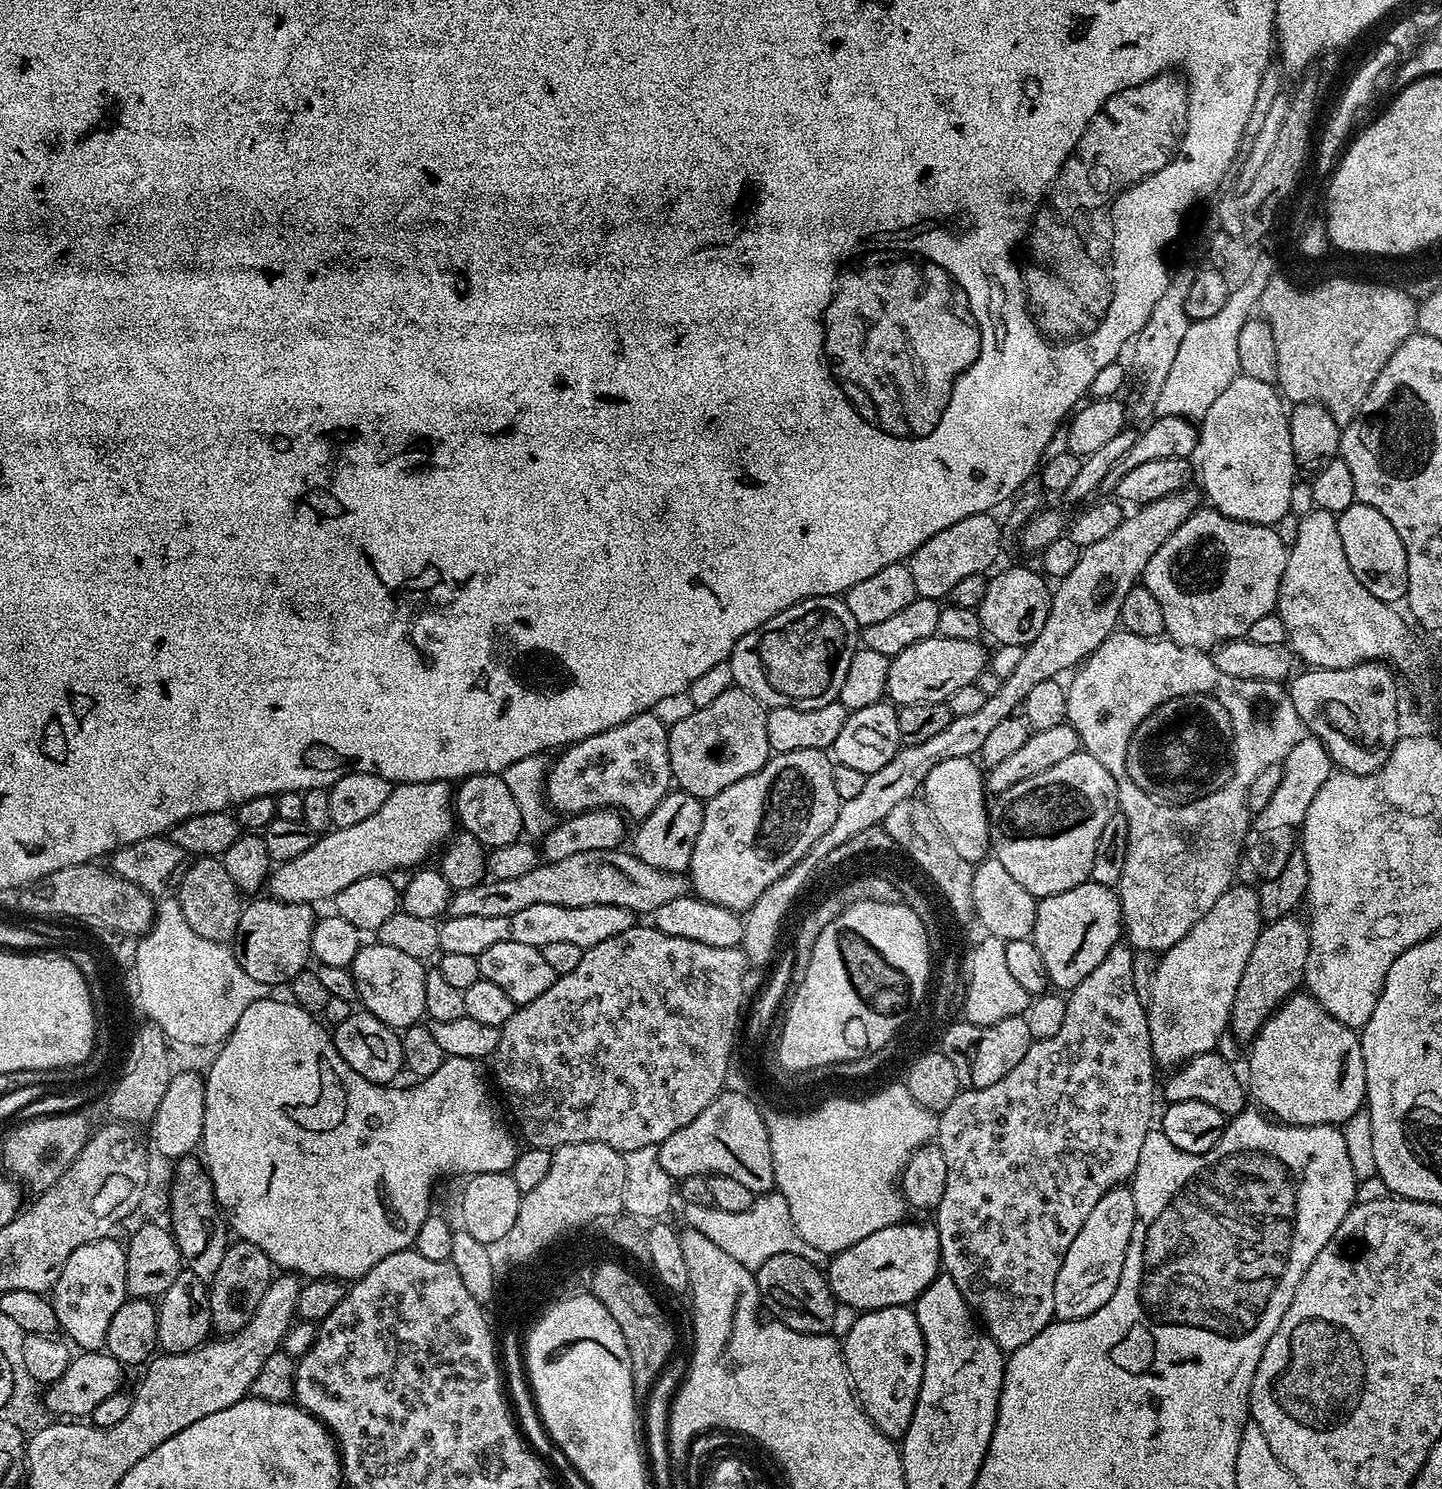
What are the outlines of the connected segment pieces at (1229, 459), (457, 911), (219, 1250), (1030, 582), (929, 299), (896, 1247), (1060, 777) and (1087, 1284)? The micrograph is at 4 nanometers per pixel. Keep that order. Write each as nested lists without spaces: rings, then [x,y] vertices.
[[[1239,375],[1201,417],[1196,451],[1202,472],[1200,484],[1216,511],[1235,520],[1269,526],[1289,515],[1296,463],[1288,413],[1274,384]]]
[[[615,848],[586,850],[582,854],[570,854],[570,858],[562,858],[562,862],[537,863],[530,874],[521,874],[518,878],[488,878],[478,886],[457,888],[452,893],[447,915],[454,918],[506,918],[518,914],[518,910],[539,904],[567,908],[606,904],[627,908],[633,914],[654,914],[658,906],[666,906],[666,902],[674,902],[674,898],[689,895],[690,880],[685,873],[654,868],[631,851],[624,851]]]
[[[195,1155],[179,1157],[175,1161],[176,1173],[172,1176],[172,1224],[170,1231],[180,1251],[180,1259],[187,1271],[198,1274],[210,1282],[226,1258],[230,1243],[230,1229],[222,1215],[222,1209],[212,1193],[212,1180],[208,1170]]]
[[[1008,568],[989,579],[978,611],[983,635],[993,636],[997,645],[1027,646],[1034,642],[1034,638],[1038,638],[1038,634],[1042,634],[1042,626],[1046,626],[1046,618],[1052,613],[1053,589],[1049,581],[1033,568]]]
[[[877,250],[863,253],[855,263],[845,267],[839,273],[832,300],[824,312],[824,355],[828,357],[832,365],[832,377],[836,379],[838,386],[854,406],[854,410],[858,410],[858,414],[862,414],[862,418],[873,424],[874,427],[889,432],[891,436],[915,438],[930,435],[938,426],[938,422],[950,402],[950,394],[956,385],[957,378],[967,373],[969,366],[976,361],[976,353],[979,351],[980,327],[972,319],[968,299],[964,297],[964,291],[959,288],[950,273],[942,266],[938,266],[930,260],[917,258],[912,254],[901,254],[896,250]]]
[[[901,1222],[894,1226],[886,1226],[882,1230],[874,1230],[874,1234],[866,1234],[858,1242],[854,1242],[846,1250],[835,1253],[829,1259],[826,1269],[830,1290],[840,1304],[855,1308],[857,1313],[869,1312],[875,1308],[886,1306],[911,1305],[934,1282],[934,1278],[941,1275],[940,1239],[935,1223],[908,1224]]]
[[[1083,750],[1070,754],[1058,762],[1058,766],[1050,766],[1050,770],[1042,770],[1042,774],[1034,774],[1034,778],[1026,778],[1026,782],[1018,782],[1018,786],[1010,786],[1010,790],[999,793],[997,804],[990,808],[990,852],[1006,871],[1030,894],[1037,898],[1062,894],[1079,884],[1089,883],[1094,866],[1094,850],[1098,850],[1098,838],[1106,822],[1118,810],[1116,783],[1094,758]]]
[[[1131,1187],[1111,1188],[1105,1196],[1098,1198],[1098,1206],[1090,1210],[1090,1218],[1082,1222],[1082,1230],[1078,1230],[1078,1238],[1070,1242],[1070,1250],[1066,1250],[1066,1258],[1062,1258],[1062,1270],[1058,1270],[1058,1278],[1054,1282],[1054,1310],[1056,1320],[1077,1320],[1094,1314],[1118,1290],[1118,1278],[1122,1278],[1122,1266],[1126,1262],[1126,1250],[1130,1246],[1130,1234],[1136,1221],[1136,1203]]]

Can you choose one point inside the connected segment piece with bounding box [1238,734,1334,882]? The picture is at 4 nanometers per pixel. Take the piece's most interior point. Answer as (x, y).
(1272, 839)

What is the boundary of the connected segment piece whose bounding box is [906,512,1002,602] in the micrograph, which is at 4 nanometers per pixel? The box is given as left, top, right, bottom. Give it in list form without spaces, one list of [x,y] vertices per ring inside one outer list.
[[[979,512],[970,518],[962,518],[962,522],[954,522],[954,526],[946,526],[946,530],[934,534],[934,538],[927,540],[917,552],[913,552],[908,557],[906,563],[910,574],[914,574],[917,597],[937,602],[943,601],[948,592],[954,590],[958,582],[962,582],[962,578],[970,578],[970,574],[989,571],[988,567],[1000,556],[1000,538],[1002,539],[1001,521],[999,519],[996,521],[994,517],[995,515]]]

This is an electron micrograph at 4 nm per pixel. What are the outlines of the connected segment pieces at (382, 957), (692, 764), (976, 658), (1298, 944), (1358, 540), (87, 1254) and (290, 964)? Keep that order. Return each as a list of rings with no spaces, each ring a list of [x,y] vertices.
[[[375,942],[365,943],[354,954],[351,966],[354,986],[356,987],[356,1000],[361,1004],[363,1011],[374,1014],[378,1022],[386,1022],[386,1026],[403,1030],[412,1024],[421,1023],[426,1016],[426,968],[421,961],[410,958],[403,950],[394,950],[390,946],[382,946]]]
[[[733,686],[730,690],[726,690],[726,694],[719,696],[711,706],[697,708],[689,713],[689,716],[682,717],[668,730],[672,778],[678,785],[679,791],[696,796],[701,802],[706,802],[714,794],[726,790],[726,786],[734,786],[734,782],[762,770],[764,763],[770,759],[772,747],[770,738],[766,736],[768,713],[765,705],[746,690]]]
[[[937,634],[922,642],[914,642],[914,646],[906,646],[902,654],[888,661],[887,699],[897,706],[947,702],[954,690],[976,683],[978,674],[989,667],[988,652],[982,645],[980,640],[946,638]]]
[[[1296,914],[1281,916],[1260,929],[1258,942],[1254,942],[1254,950],[1250,950],[1250,962],[1246,962],[1246,970],[1242,970],[1238,994],[1234,994],[1230,1032],[1237,1041],[1251,1041],[1269,1016],[1301,987],[1308,957],[1308,926],[1298,917]]]
[[[1359,502],[1340,512],[1336,525],[1346,560],[1362,586],[1380,601],[1391,604],[1401,601],[1407,593],[1408,571],[1405,547],[1394,526],[1378,510]]]
[[[105,1238],[78,1246],[78,1250],[66,1258],[62,1274],[58,1274],[58,1282],[50,1289],[50,1299],[60,1323],[59,1331],[65,1332],[63,1335],[77,1349],[98,1352],[104,1348],[106,1330],[110,1330],[110,1318],[114,1318],[118,1306],[129,1299],[126,1286],[127,1257],[128,1253],[121,1241],[119,1244],[116,1238]]]
[[[271,898],[256,900],[253,904],[245,903],[241,907],[238,930],[234,937],[234,951],[236,961],[240,963],[242,970],[246,970],[246,974],[250,974],[250,978],[254,978],[254,982],[262,982],[269,986],[287,985],[298,973],[309,967],[312,955],[310,938],[318,919],[317,913],[314,914],[312,911],[314,908],[311,904],[295,904]]]

